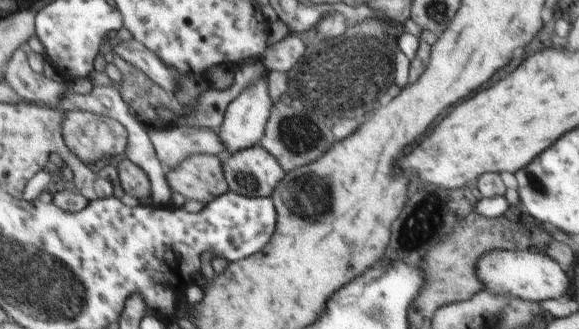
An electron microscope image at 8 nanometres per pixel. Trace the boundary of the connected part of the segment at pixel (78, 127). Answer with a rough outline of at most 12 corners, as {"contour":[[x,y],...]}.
{"contour":[[68,111],[71,151],[98,169],[126,155],[128,129],[110,116]]}

